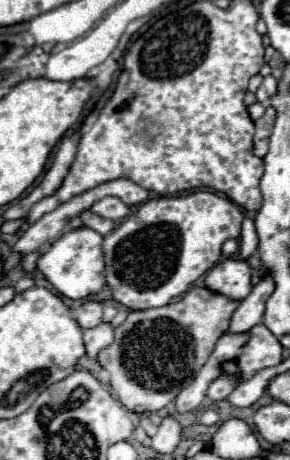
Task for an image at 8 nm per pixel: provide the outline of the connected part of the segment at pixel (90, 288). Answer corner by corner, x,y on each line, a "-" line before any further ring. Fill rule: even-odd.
87,226
65,232
39,258
37,268
39,272
43,272
43,276
53,284
53,288
61,296
67,296
71,300
83,300
93,294
99,294
105,286
105,262
103,262
101,242
103,242
103,236
99,236
95,230

